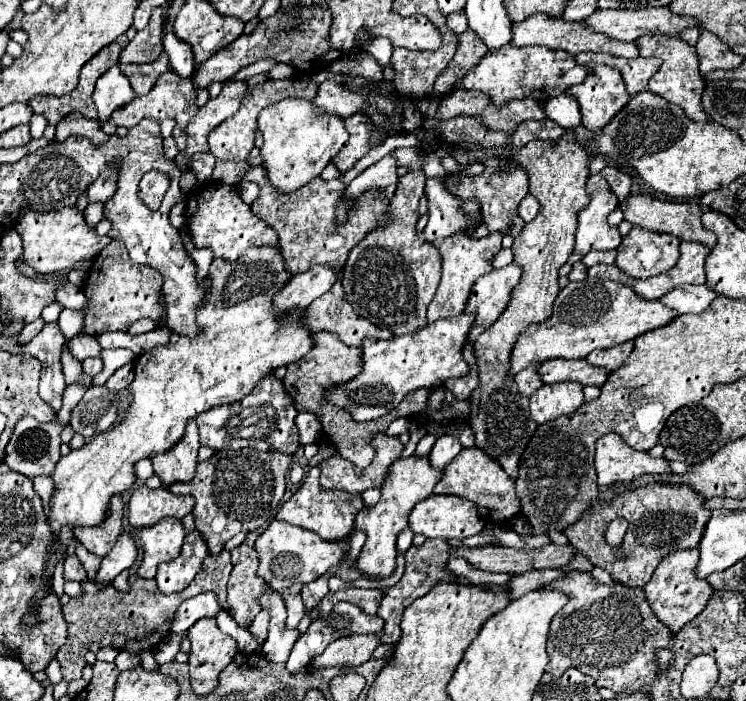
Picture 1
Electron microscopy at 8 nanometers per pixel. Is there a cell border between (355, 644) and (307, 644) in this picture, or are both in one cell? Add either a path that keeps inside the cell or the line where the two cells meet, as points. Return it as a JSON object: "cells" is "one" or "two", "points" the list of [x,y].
{"cells":"two","points":[[311,664],[311,660],[314,657],[321,655],[326,650],[326,647],[331,642],[334,642],[336,639],[355,634],[380,634]]}

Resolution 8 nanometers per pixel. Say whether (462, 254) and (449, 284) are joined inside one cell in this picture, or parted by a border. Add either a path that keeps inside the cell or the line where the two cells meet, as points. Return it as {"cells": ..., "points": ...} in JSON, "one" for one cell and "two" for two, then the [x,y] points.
{"cells":"one","points":[[454,280]]}

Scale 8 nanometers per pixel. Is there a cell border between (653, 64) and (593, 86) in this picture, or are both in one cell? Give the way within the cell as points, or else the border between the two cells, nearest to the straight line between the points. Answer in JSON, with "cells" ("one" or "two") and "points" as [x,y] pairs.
{"cells":"two","points":[[586,67],[591,62],[613,67],[622,75],[626,89],[631,96]]}

